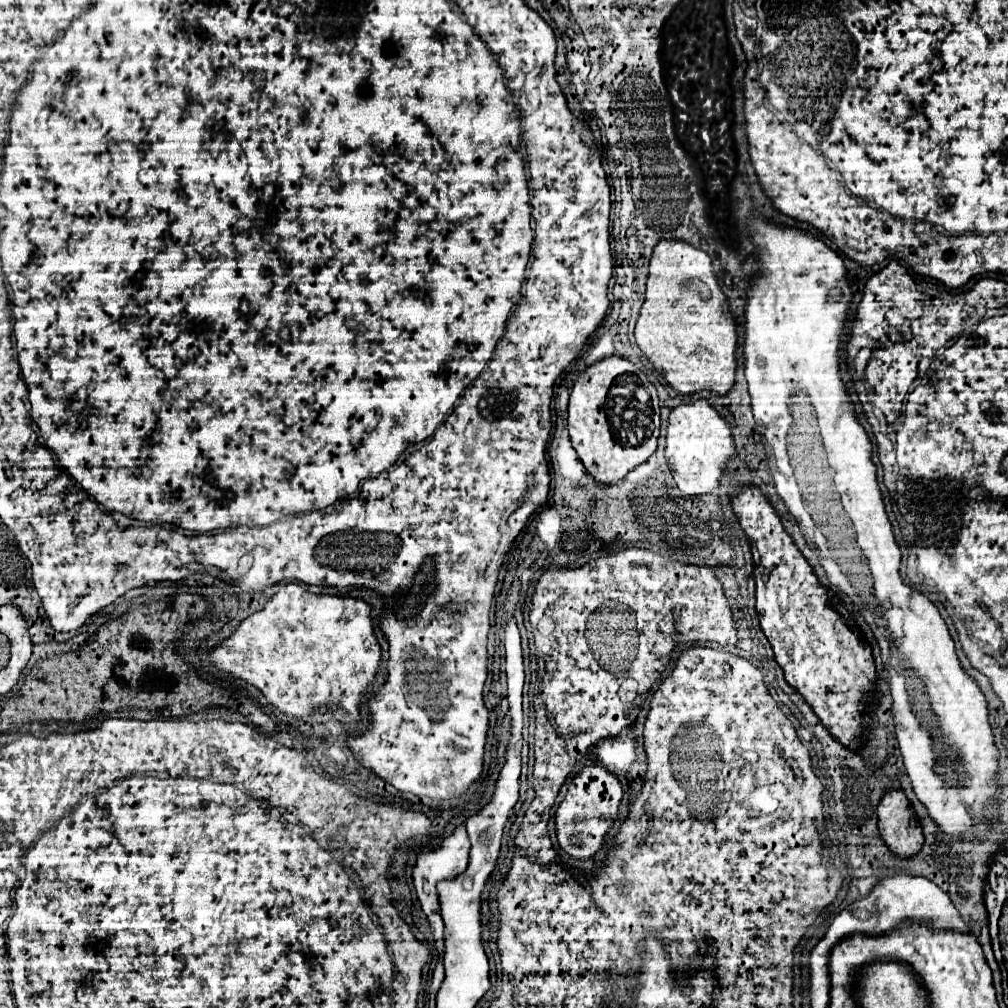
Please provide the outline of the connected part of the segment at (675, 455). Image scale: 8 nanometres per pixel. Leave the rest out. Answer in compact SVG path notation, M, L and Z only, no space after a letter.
M706 399L676 405L670 411L666 431L666 459L672 469L674 481L684 495L712 493L720 483L720 475L726 461L734 453L736 451L730 427Z

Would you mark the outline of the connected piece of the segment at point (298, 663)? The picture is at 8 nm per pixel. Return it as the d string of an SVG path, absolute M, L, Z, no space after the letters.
M298 583L282 585L282 589L266 601L264 609L246 617L228 639L208 651L208 661L214 669L248 681L250 685L260 689L268 703L272 703L276 709L292 719L304 721L308 721L310 715L320 707L342 707L348 715L360 721L360 703L364 693L376 679L380 659L382 647L374 633L370 603L356 597L326 593L316 595L306 591Z

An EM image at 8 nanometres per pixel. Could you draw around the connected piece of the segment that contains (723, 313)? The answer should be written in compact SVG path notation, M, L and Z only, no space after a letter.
M660 239L650 259L646 299L634 335L642 353L676 391L688 395L708 389L724 395L734 385L736 325L706 251L686 241Z

